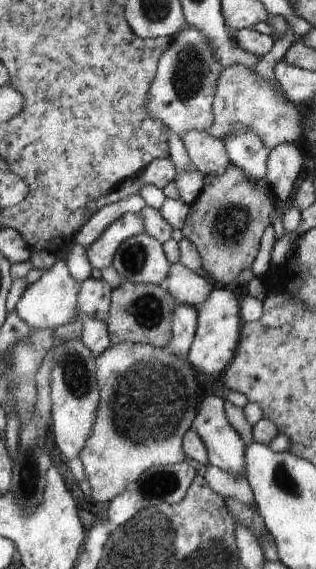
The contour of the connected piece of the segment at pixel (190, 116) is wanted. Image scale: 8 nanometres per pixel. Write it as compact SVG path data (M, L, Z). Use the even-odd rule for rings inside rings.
M186 24L172 38L168 50L159 58L157 71L145 100L145 111L150 118L158 119L182 139L191 130L207 132L212 126L212 103L222 68L199 30Z

